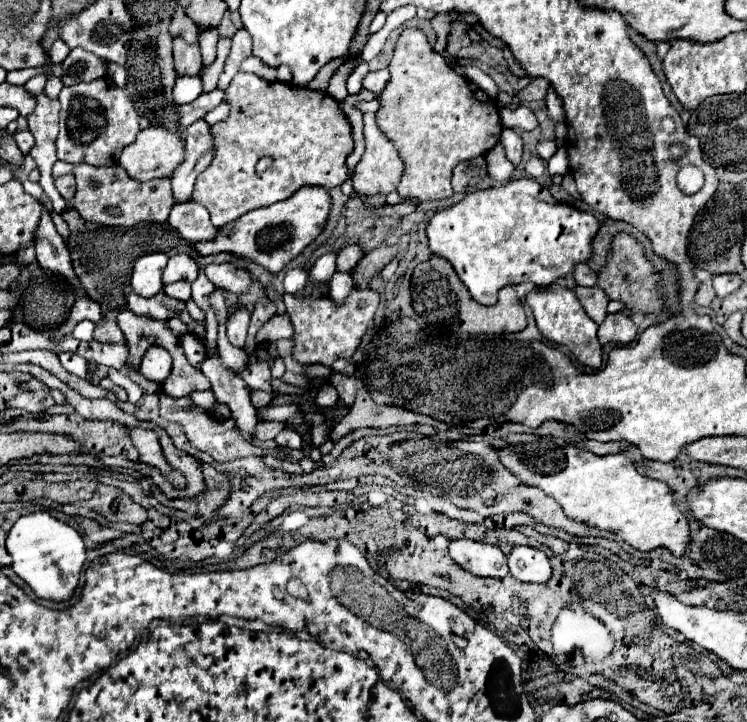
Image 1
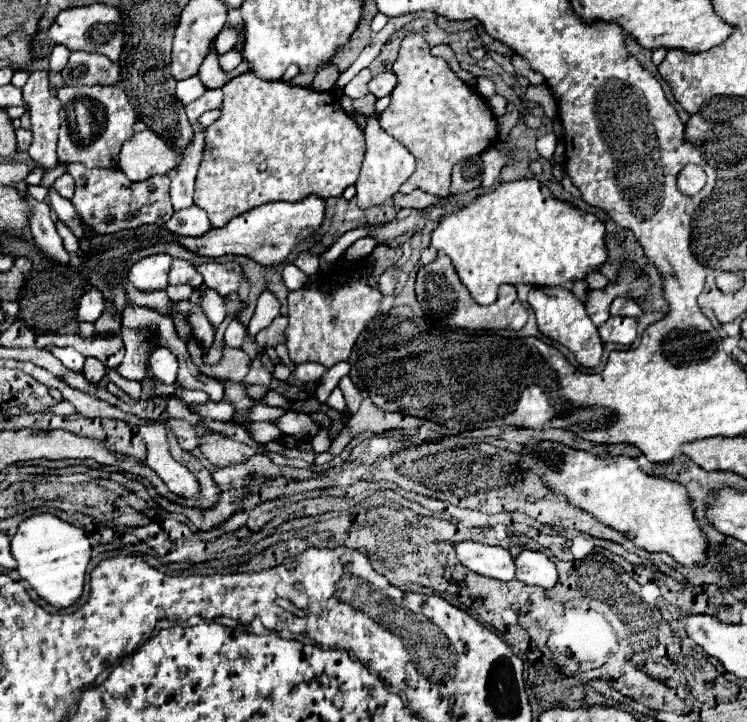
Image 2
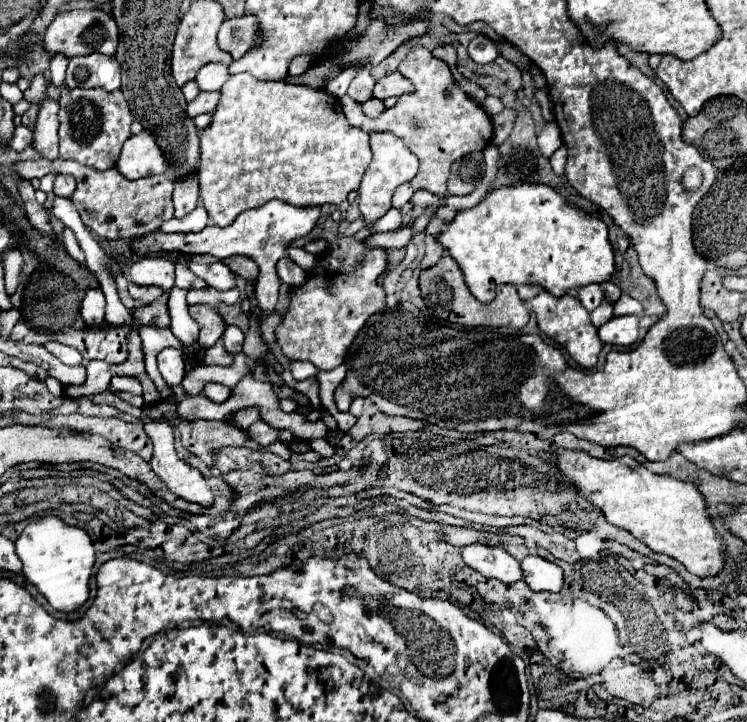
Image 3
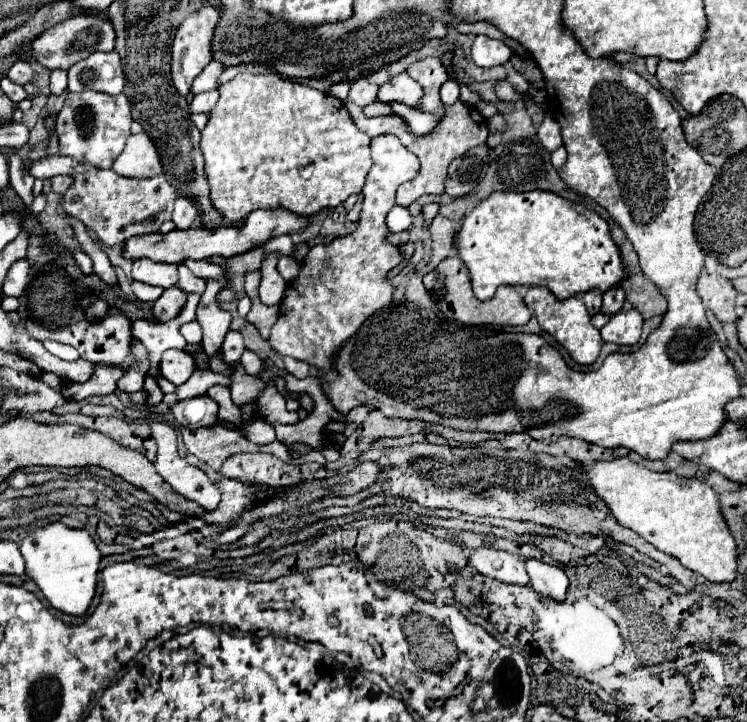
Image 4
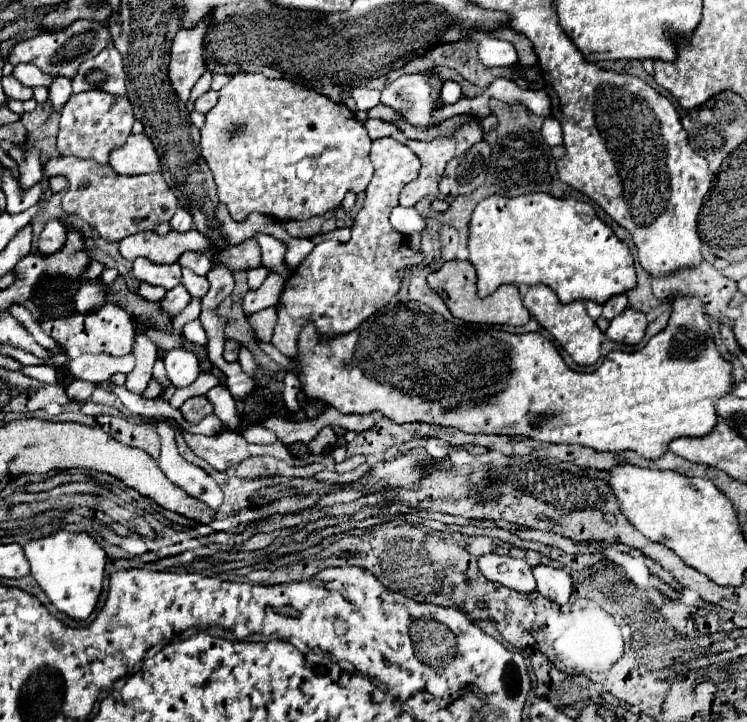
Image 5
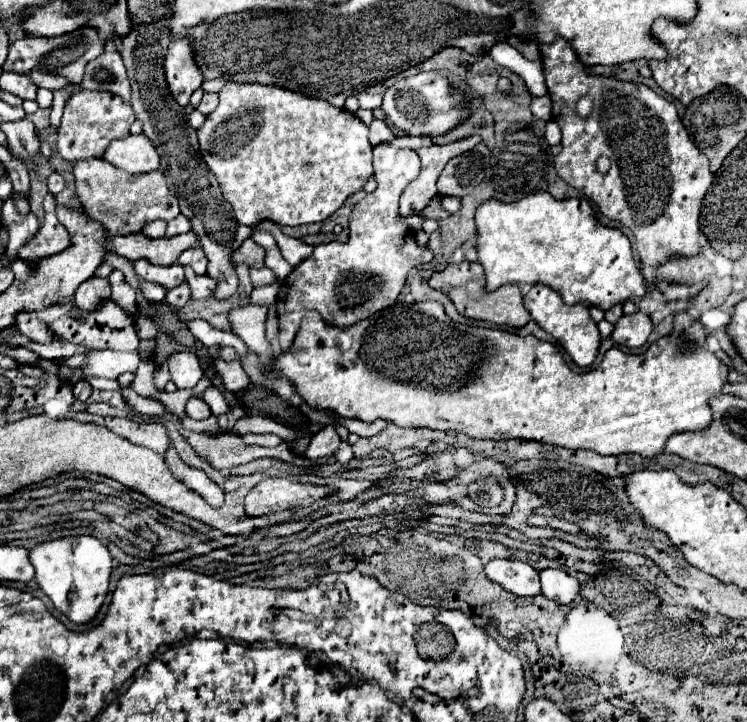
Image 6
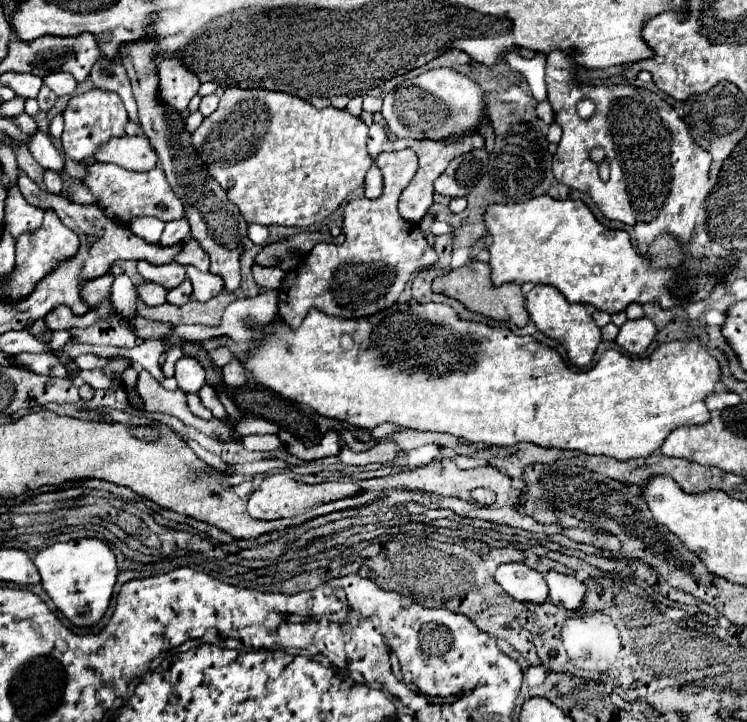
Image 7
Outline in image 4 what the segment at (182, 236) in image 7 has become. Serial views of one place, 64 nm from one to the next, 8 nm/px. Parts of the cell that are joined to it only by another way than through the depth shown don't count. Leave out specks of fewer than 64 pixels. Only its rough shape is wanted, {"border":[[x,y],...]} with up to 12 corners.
{"border":[[176,200],[176,230],[192,228],[198,212],[192,200]]}

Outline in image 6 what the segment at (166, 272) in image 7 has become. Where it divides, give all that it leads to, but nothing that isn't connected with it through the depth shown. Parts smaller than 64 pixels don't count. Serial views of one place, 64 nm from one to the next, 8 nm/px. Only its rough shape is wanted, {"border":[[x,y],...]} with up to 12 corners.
{"border":[[136,260],[136,274],[166,290],[184,282],[180,264],[154,266]]}

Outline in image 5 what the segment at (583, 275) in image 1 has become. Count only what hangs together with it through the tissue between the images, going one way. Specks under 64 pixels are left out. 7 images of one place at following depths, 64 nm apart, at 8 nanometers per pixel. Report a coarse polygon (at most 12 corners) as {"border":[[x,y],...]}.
{"border":[[626,294],[610,298],[604,304],[606,320],[622,314],[628,304]]}

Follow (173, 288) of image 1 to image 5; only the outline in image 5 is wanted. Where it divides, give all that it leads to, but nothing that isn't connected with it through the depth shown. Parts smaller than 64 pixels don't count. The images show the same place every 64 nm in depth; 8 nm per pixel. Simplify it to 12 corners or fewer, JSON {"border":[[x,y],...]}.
{"border":[[200,320],[184,326],[184,336],[196,344],[208,344]]}

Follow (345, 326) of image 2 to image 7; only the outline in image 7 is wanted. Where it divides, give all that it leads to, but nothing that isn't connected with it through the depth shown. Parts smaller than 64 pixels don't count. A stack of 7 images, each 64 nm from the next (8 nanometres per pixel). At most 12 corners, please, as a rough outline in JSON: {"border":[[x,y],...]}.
{"border":[[410,148],[378,156],[384,194],[348,202],[340,246],[316,244],[284,276],[278,314],[362,318],[436,264],[396,210]]}

